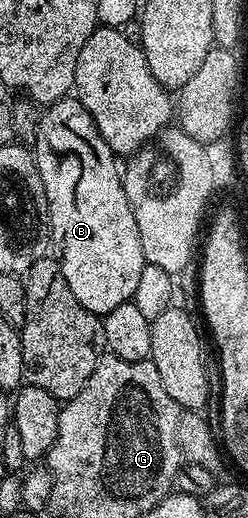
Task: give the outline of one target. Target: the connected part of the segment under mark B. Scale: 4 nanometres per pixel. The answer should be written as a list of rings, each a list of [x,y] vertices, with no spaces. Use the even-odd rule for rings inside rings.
[[[74,95],[61,97],[58,101],[53,101],[53,103],[45,106],[45,108],[41,110],[38,119],[38,134],[32,146],[32,152],[36,167],[40,171],[40,179],[44,183],[46,198],[48,199],[50,240],[53,248],[58,248],[58,250],[56,250],[56,256],[60,267],[64,271],[64,279],[68,279],[68,287],[72,287],[72,295],[76,295],[76,299],[80,299],[80,303],[84,303],[84,307],[88,307],[88,311],[99,315],[104,315],[108,311],[120,307],[124,302],[133,298],[134,292],[136,291],[136,283],[140,283],[140,271],[147,263],[144,251],[140,247],[140,231],[136,227],[136,219],[132,215],[132,207],[128,203],[128,195],[124,195],[120,165],[119,162],[118,165],[114,162],[117,161],[116,154],[108,147],[108,143],[104,143],[104,139],[92,119],[92,115],[88,115],[88,111],[78,101],[77,96]]]

